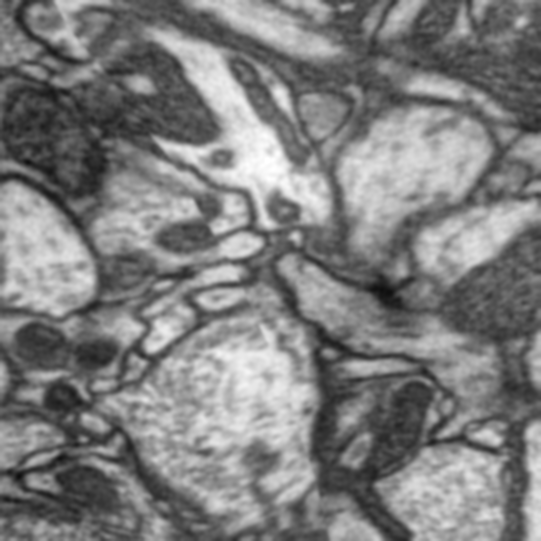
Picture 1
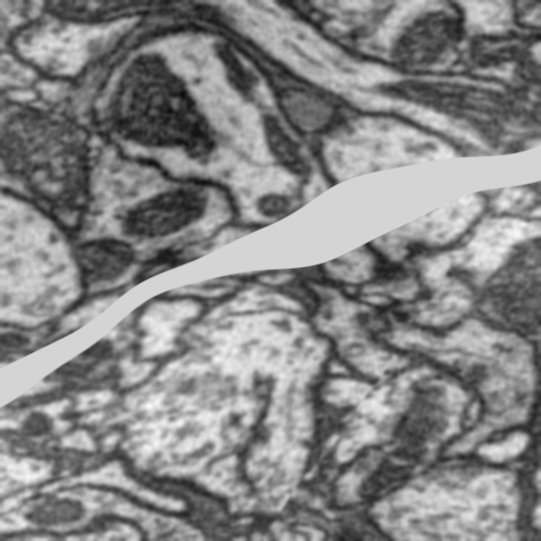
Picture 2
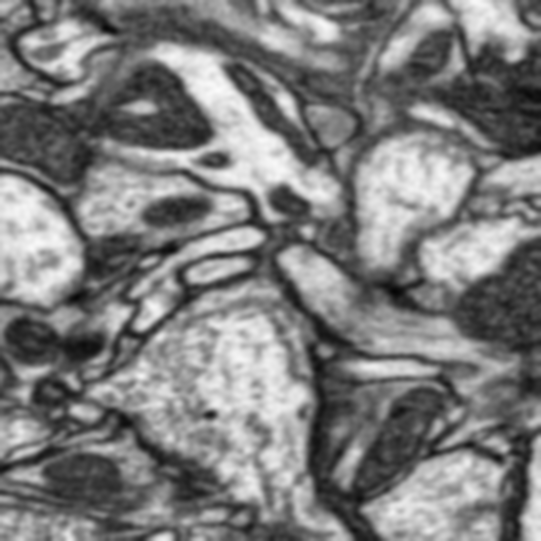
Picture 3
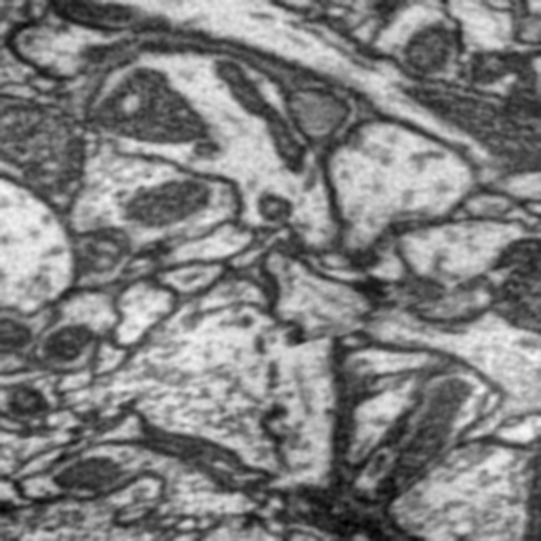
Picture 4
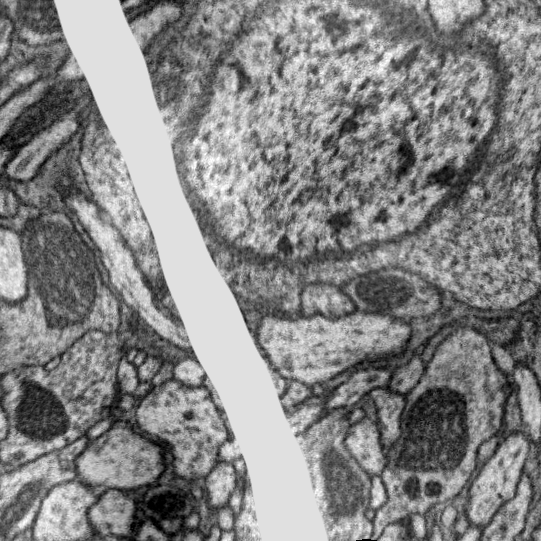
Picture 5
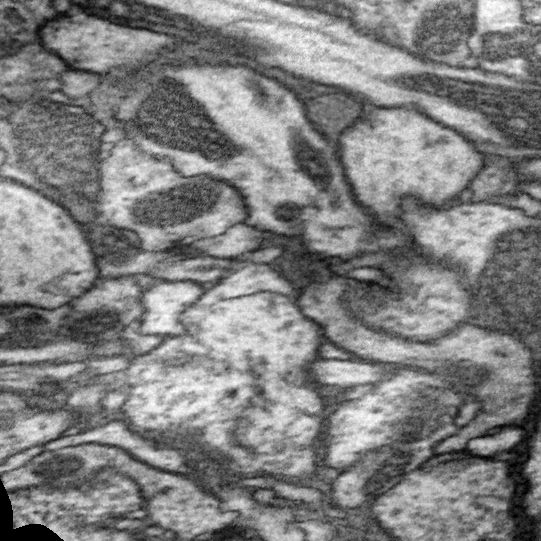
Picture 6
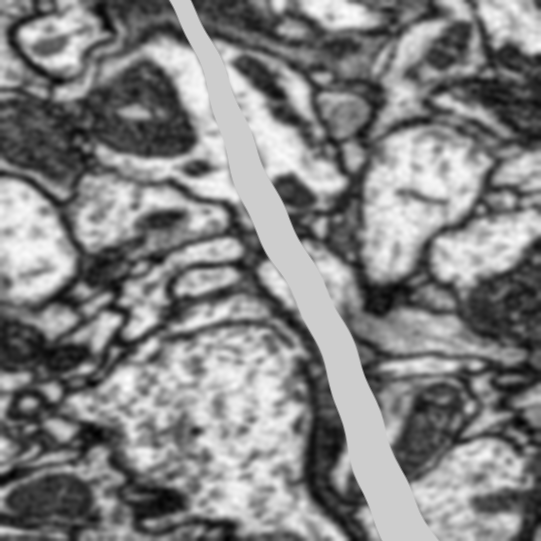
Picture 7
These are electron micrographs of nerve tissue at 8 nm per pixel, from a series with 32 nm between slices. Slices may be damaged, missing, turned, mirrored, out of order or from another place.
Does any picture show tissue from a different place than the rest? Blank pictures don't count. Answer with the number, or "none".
5

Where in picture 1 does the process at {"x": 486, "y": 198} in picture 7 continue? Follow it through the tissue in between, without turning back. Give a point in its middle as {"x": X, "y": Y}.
{"x": 511, "y": 181}

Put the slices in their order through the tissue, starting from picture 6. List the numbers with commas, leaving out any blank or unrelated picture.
6, 2, 4, 1, 3, 7

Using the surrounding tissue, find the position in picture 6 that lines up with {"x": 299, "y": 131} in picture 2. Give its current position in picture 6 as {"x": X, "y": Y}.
{"x": 323, "y": 137}

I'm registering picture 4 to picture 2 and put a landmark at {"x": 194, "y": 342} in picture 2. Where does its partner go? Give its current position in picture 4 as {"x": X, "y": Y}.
{"x": 162, "y": 338}

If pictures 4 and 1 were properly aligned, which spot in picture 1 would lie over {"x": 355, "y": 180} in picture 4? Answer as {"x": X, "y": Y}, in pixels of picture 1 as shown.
{"x": 362, "y": 171}

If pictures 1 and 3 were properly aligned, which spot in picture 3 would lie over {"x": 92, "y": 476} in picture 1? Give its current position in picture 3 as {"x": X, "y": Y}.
{"x": 85, "y": 461}

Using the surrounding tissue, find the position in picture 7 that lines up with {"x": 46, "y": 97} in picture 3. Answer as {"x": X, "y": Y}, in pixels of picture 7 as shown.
{"x": 47, "y": 93}

